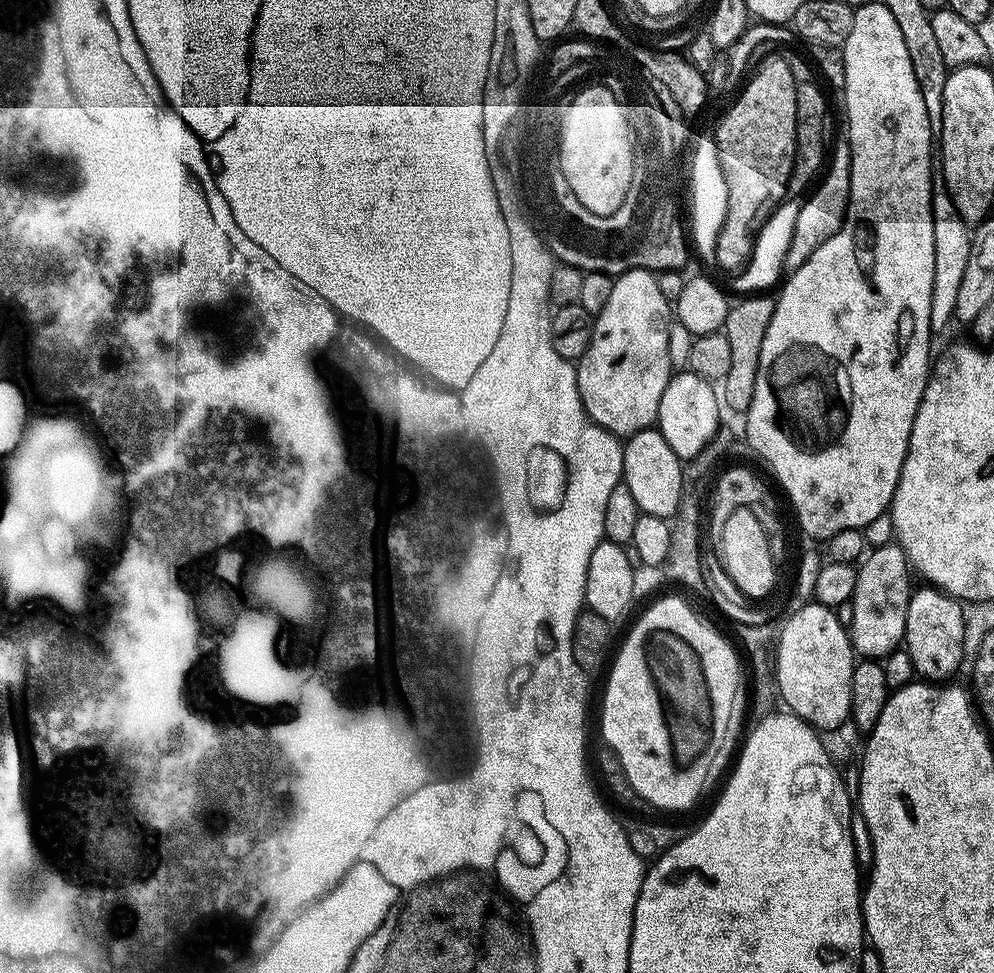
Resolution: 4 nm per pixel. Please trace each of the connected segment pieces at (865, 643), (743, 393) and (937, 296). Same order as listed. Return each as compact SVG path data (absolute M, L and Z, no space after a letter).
M891 543L884 544L873 552L871 549L863 557L856 573L856 585L850 601L854 606L850 635L853 649L864 658L889 656L901 647L904 639L906 610L914 591L914 583L912 584L911 578L908 577L908 555L899 543Z
M768 294L745 295L728 309L728 317L722 329L726 342L730 342L730 374L726 374L722 382L722 404L727 411L729 408L732 412L747 413L754 398L754 386L758 382L758 358L762 358L762 338L766 338L766 326L770 326L770 318L774 318L775 309L776 301Z
M943 178L933 179L932 182L932 217L934 218L934 286L930 298L930 326L933 333L940 334L948 323L953 323L956 315L958 290L962 287L966 265L970 263L972 245L970 226L958 214Z

